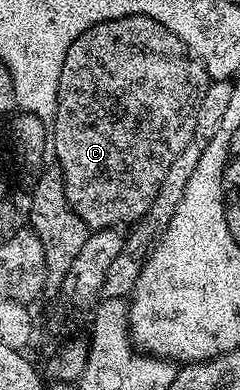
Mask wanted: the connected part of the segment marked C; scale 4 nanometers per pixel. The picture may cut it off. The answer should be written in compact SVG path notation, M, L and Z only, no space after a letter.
M145 16L114 18L101 24L93 24L90 30L74 38L70 50L66 50L66 62L62 62L62 78L58 78L58 110L54 119L50 121L50 152L51 155L56 155L55 163L64 176L66 198L70 206L76 211L78 218L86 222L90 230L131 226L148 213L154 198L158 198L158 188L162 186L162 178L166 178L174 158L178 158L178 154L186 150L190 138L194 138L194 126L198 122L198 106L202 106L202 98L209 83L210 77L204 65L189 52L188 47L173 32L166 30L162 22L154 22L154 18Z

